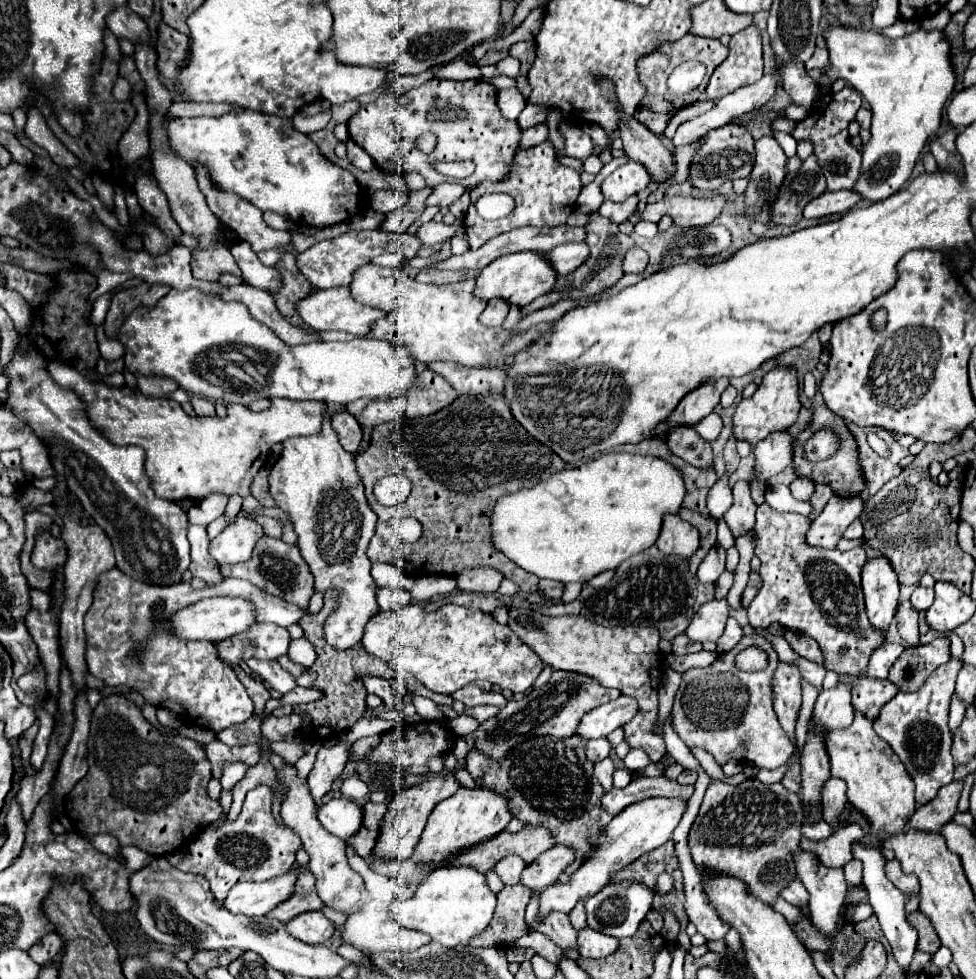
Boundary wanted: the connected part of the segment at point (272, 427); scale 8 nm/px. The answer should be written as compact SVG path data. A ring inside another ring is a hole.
M48 362L48 370L58 386L78 394L78 398L84 402L90 426L106 440L116 446L144 448L144 470L150 478L150 486L158 498L170 502L174 498L202 502L212 492L222 492L226 496L240 494L242 498L248 496L250 482L274 444L294 436L318 434L324 416L332 418L336 412L340 412L324 402L272 400L272 406L262 412L252 412L240 404L228 404L226 418L192 418L174 400L148 398L142 392L132 392L126 386L110 388L104 382L92 384L70 364Z

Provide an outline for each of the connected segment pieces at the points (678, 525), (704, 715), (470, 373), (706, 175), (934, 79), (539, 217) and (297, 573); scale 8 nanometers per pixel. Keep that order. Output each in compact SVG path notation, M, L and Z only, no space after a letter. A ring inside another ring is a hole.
M666 514L662 518L660 536L656 540L656 546L662 552L678 554L678 556L692 556L692 552L698 550L698 530L690 526L686 520L682 520L678 514Z
M744 636L738 646L734 646L730 652L720 654L710 666L706 668L692 668L684 672L684 678L690 678L690 694L678 692L672 708L672 724L678 732L678 736L686 742L686 746L700 746L706 752L710 752L720 766L724 766L728 760L736 759L746 764L752 764L756 768L774 770L782 764L788 764L790 756L794 754L794 744L788 738L788 734L780 728L780 722L776 720L776 712L772 708L772 692L768 688L772 680L772 672L778 664L778 654L768 644L768 648L762 648L768 652L768 668L760 672L742 672L736 668L734 658L740 650L750 646L766 644L764 638L756 636Z
M428 362L428 370L444 376L458 394L504 392L506 372L502 368L464 368L456 362Z
M726 124L706 132L700 138L698 150L690 162L690 180L692 186L702 192L712 192L720 188L728 180L746 178L752 172L752 152L754 152L754 138L738 124Z
M828 26L824 30L824 40L828 46L828 68L824 74L830 78L830 82L838 78L846 80L872 106L870 140L862 148L862 172L852 190L858 192L862 200L880 202L896 194L904 186L904 182L912 174L914 162L922 154L924 144L940 128L942 108L952 94L956 80L954 68L950 64L950 44L944 44L944 38L938 30L924 32L922 28L910 36L892 40L878 30L862 30L856 26Z
M548 140L534 146L534 148L518 150L512 160L512 172L504 180L498 180L498 182L484 180L470 192L472 204L470 204L470 208L464 216L464 222L462 222L464 232L468 236L468 242L470 242L470 248L478 250L490 238L504 234L504 232L510 232L520 226L562 226L562 224L566 224L568 216L574 212L572 206L576 204L580 190L582 190L580 172L562 166L556 160L556 150ZM488 192L508 192L516 200L516 208L506 218L500 218L500 220L480 218L474 210L474 202L476 202L476 198L480 198Z
M266 534L256 542L256 548L254 548L248 562L236 564L236 566L220 566L220 574L222 574L222 578L226 578L226 576L244 578L244 580L252 582L254 586L258 586L260 590L264 590L272 596L278 596L286 602L296 604L302 612L308 610L310 596L314 594L312 574L308 572L308 566L304 564L298 548L282 542L280 538L272 538L272 536L266 536Z

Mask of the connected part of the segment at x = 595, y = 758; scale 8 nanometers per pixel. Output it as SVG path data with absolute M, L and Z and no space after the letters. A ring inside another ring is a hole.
M600 738L600 740L590 740L586 744L586 758L590 758L590 762L602 762L604 758L608 758L612 746L608 744L606 738Z

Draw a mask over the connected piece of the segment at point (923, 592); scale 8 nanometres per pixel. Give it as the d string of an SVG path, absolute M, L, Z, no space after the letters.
M916 586L910 602L916 610L928 610L932 606L934 600L934 590L932 588L924 588L924 586Z

